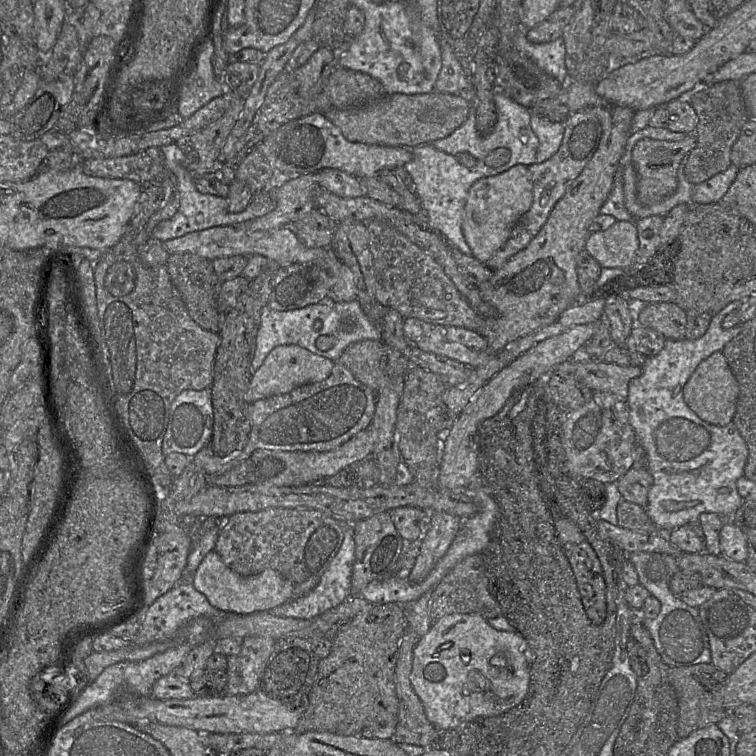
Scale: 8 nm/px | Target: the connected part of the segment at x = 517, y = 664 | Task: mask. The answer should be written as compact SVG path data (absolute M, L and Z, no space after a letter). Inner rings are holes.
M448 614L432 623L413 650L410 681L423 704L428 720L438 731L446 731L461 723L477 718L498 716L516 707L526 696L530 685L531 653L526 652L527 643L517 632L499 631L476 614ZM502 655L507 664L497 668L490 664L491 657Z

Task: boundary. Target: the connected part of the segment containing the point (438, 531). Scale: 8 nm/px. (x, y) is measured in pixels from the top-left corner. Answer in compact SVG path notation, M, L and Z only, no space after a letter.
M429 511L427 526L417 544L418 554L409 580L420 582L433 570L446 554L459 527L460 517L444 511Z

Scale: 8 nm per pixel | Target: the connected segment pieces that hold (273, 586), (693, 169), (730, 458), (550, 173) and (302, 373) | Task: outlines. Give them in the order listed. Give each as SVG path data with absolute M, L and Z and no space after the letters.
M216 551L202 559L193 575L193 586L203 594L214 608L223 612L250 614L268 611L293 597L293 585L280 572L266 568L252 576L242 576L231 570Z
M723 81L713 85L698 85L689 95L698 121L694 131L696 147L688 155L685 177L692 185L700 184L725 171L732 164L731 149L738 139L744 124L750 119L739 82Z
M736 300L725 306L712 317L706 333L699 339L666 339L664 348L657 355L647 357L641 367L642 374L629 382L626 401L630 424L635 432L636 444L646 453L646 468L653 477L645 511L661 529L672 531L679 526L688 525L698 520L699 515L705 512L730 516L744 501L738 492L736 482L744 474L748 457L745 440L732 421L726 426L716 426L702 420L686 404L683 396L684 386L698 365L713 353L722 351L724 346L741 332L743 324L724 329L722 321L727 314L739 309L743 303L744 301Z
M574 112L564 121L563 140L556 154L542 163L528 166L533 185L533 203L513 227L510 237L486 263L495 270L503 266L511 257L526 248L546 223L556 203L563 197L570 184L581 174L597 151L602 137L602 126L593 113Z
M280 345L270 351L263 364L253 373L246 392L246 401L254 401L286 394L293 389L326 379L336 362L316 355L297 345Z

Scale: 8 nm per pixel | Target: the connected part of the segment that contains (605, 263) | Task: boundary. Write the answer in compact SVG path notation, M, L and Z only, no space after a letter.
M617 221L609 229L591 234L584 250L603 268L628 269L639 248L637 232L633 221Z

